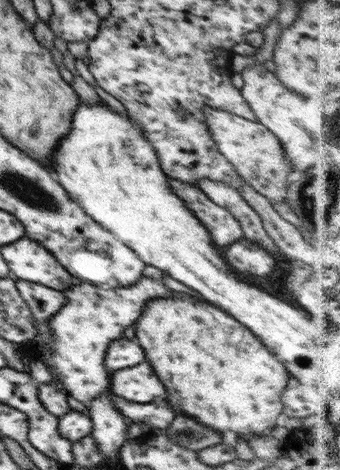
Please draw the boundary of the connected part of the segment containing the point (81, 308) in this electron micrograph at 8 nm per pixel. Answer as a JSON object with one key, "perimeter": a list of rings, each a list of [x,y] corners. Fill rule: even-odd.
{"perimeter":[[[149,277],[139,279],[139,283],[131,287],[101,289],[89,283],[71,287],[65,291],[67,303],[63,309],[49,318],[48,326],[52,331],[51,341],[53,341],[51,347],[45,350],[39,349],[39,341],[34,339],[27,344],[26,352],[29,354],[29,349],[33,350],[36,357],[48,367],[53,377],[57,377],[59,381],[63,379],[64,388],[69,391],[68,395],[79,401],[95,399],[97,395],[103,393],[105,387],[109,387],[109,371],[103,365],[109,341],[123,337],[123,331],[139,319],[147,301],[157,297],[169,297],[171,293],[173,291],[169,291],[165,285]]]}

